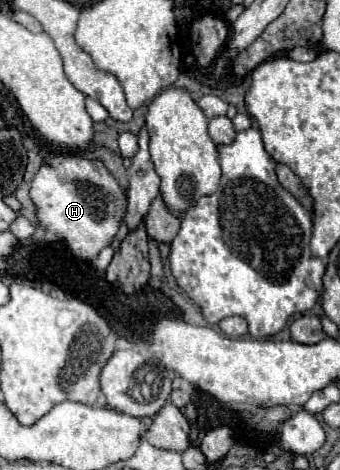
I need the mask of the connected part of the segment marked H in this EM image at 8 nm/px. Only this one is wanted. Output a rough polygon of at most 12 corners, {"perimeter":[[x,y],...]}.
{"perimeter":[[45,157],[41,229],[85,261],[113,241],[127,195],[99,159]]}

